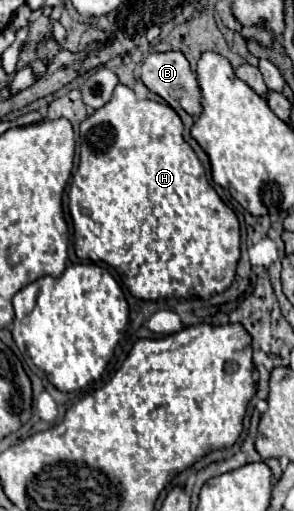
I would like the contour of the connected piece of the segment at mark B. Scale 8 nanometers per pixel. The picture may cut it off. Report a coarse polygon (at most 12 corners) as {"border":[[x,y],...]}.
{"border":[[180,51],[148,55],[142,83],[200,115],[200,89]]}

